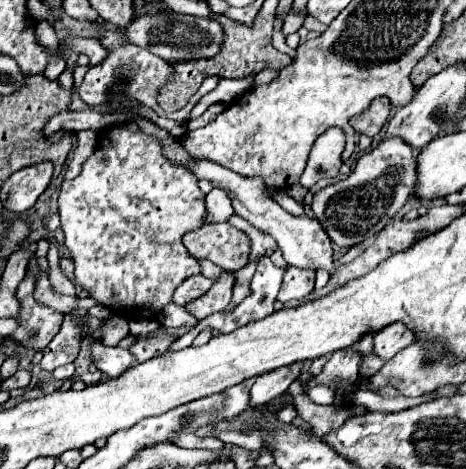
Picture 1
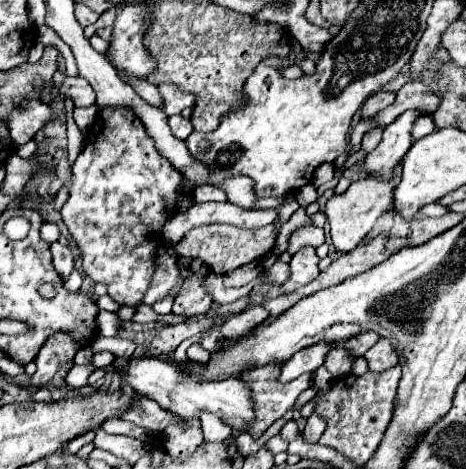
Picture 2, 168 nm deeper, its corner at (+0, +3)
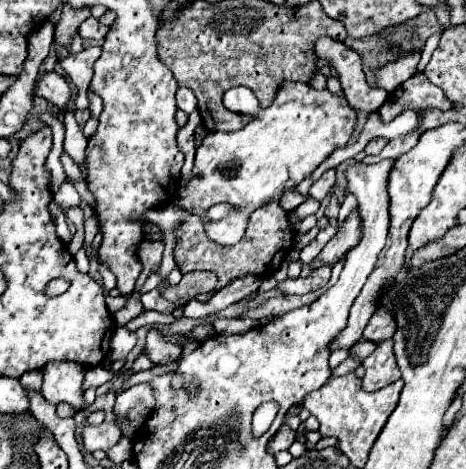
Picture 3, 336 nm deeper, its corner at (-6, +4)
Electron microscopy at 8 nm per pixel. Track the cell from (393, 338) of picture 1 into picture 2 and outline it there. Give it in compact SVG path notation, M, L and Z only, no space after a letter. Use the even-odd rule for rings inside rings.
M381 337L377 341L377 345L373 345L367 353L365 353L365 359L369 363L369 369L371 371L385 371L389 367L393 367L397 361L399 361L399 355L397 351L393 349L391 341Z

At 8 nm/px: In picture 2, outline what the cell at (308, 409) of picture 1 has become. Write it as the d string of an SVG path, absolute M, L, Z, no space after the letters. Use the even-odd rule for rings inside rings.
M313 413L313 415L309 415L309 419L307 419L307 427L303 429L303 433L309 435L311 441L319 441L319 437L321 437L323 431L325 431L325 427L327 427L327 423L323 421L323 417L317 415L317 413Z

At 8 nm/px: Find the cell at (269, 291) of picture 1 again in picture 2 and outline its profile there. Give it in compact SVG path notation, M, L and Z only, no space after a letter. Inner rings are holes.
M249 303L241 313L233 315L223 327L221 333L225 339L235 339L241 337L243 333L247 333L249 329L257 327L257 323L263 323L269 317L269 311L265 307L261 307L259 303Z

